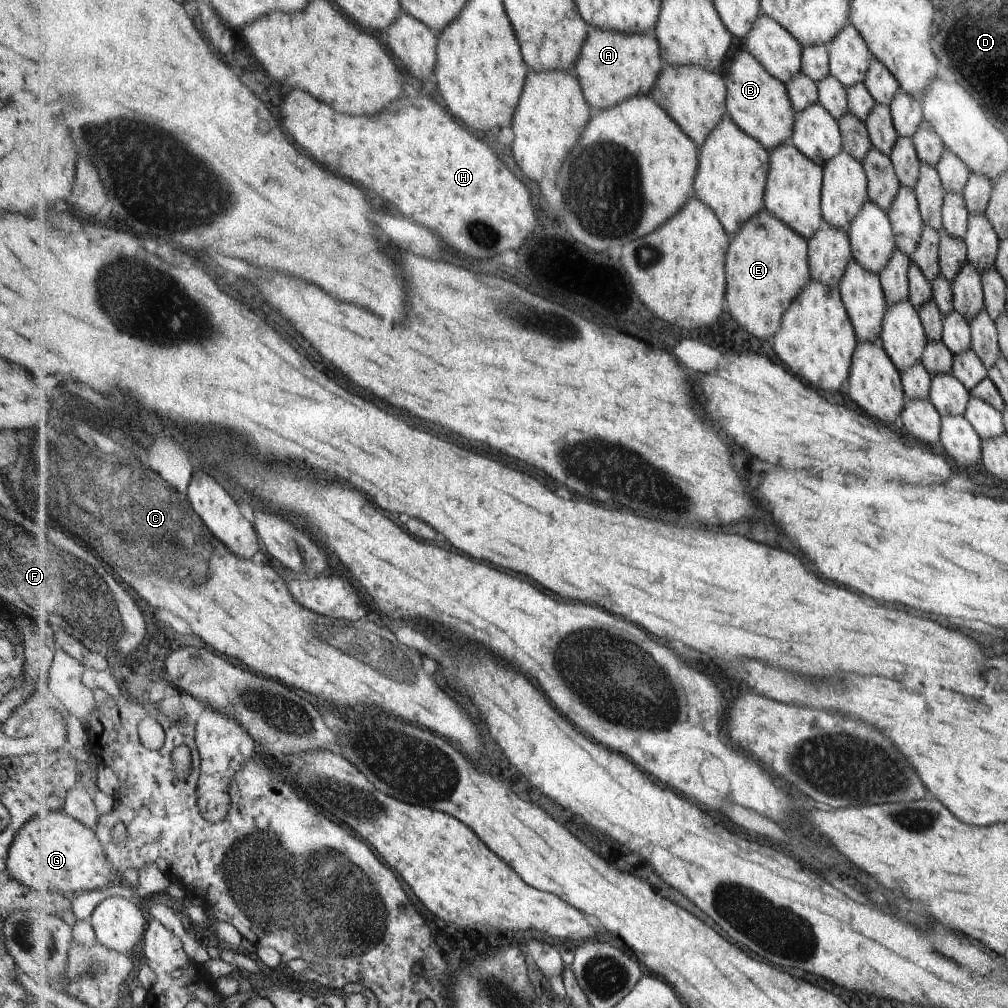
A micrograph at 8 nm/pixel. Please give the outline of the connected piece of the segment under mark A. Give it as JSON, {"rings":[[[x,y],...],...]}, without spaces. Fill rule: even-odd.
{"rings":[[[591,25],[589,26],[588,39],[584,42],[584,47],[573,72],[580,80],[587,100],[592,105],[594,112],[598,112],[616,107],[632,98],[649,96],[665,67],[666,65],[662,60],[660,41],[657,40],[654,33],[627,34],[605,31]]]}

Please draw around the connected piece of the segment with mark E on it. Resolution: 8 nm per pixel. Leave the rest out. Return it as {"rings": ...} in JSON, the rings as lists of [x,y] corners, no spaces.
{"rings":[[[768,210],[754,216],[729,246],[727,304],[733,319],[753,336],[773,338],[793,301],[811,282],[808,239]]]}

